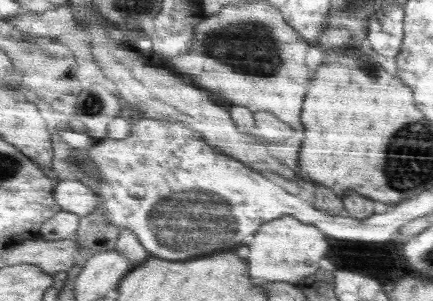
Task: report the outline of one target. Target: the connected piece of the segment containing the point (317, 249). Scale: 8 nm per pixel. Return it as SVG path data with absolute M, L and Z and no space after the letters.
M292 216L276 218L265 223L257 234L247 244L250 249L248 255L249 276L254 281L288 282L301 285L306 277L317 272L318 260L326 254L328 244L320 227L314 224L300 222Z

